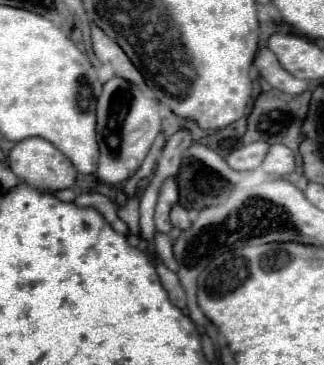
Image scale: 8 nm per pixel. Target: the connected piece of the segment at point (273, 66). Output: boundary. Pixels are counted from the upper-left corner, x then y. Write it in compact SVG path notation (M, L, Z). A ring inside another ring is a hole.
M260 48L256 58L254 58L254 66L258 68L258 74L274 88L286 92L286 94L300 94L306 90L306 82L294 78L292 74L288 74L276 60L276 56L268 50L268 48Z

